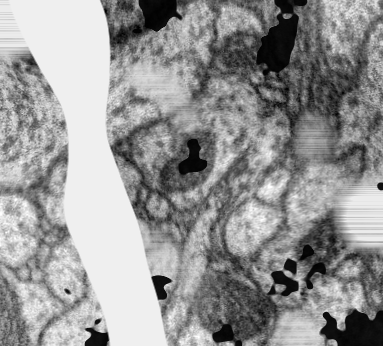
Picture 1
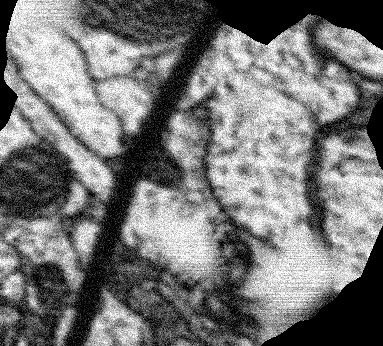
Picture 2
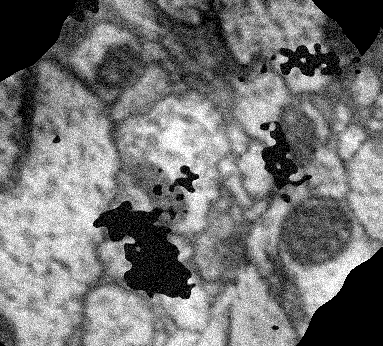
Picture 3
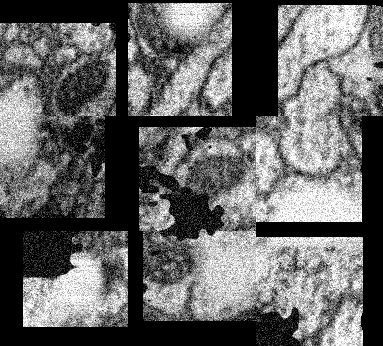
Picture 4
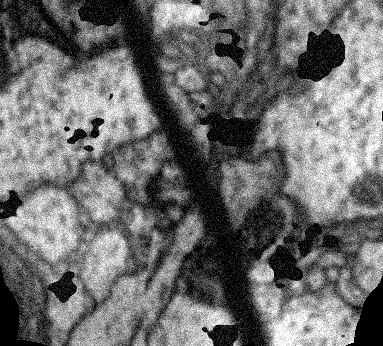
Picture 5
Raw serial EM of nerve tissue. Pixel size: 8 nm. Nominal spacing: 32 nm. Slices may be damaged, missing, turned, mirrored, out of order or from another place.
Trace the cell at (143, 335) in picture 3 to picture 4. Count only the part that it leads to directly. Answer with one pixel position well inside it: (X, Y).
(311, 141)

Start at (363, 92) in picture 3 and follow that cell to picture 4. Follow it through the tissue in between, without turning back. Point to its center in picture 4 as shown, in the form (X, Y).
(41, 44)

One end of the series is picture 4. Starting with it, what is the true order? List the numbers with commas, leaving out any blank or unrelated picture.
4, 1, 2, 5, 3

